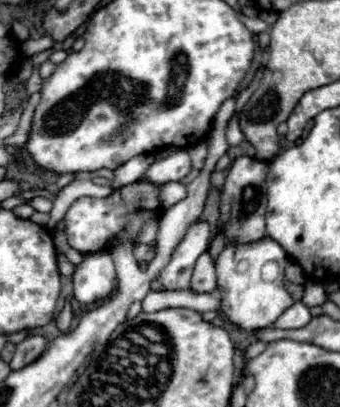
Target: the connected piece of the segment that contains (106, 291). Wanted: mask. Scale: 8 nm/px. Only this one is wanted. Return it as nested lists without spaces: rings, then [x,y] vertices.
[[[107,252],[85,256],[73,272],[75,298],[79,304],[93,304],[117,292],[117,276],[113,260]]]

